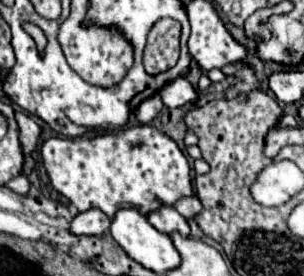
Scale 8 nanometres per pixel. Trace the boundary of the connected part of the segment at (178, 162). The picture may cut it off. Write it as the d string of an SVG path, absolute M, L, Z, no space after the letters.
M127 126L121 134L101 134L95 138L49 138L41 146L41 156L51 186L79 212L99 208L113 218L121 208L137 208L147 216L161 206L173 206L177 200L193 196L187 158L155 126Z

